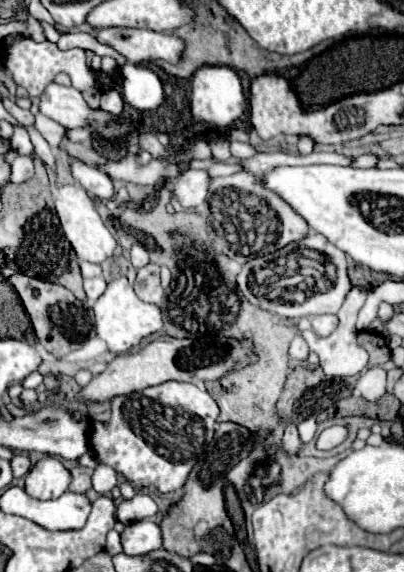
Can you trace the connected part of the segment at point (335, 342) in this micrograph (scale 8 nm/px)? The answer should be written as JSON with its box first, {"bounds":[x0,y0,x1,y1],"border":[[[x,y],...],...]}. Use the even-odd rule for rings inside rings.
{"bounds":[301,286,367,378],"border":[[[353,286],[353,290],[347,294],[347,300],[345,304],[341,306],[341,312],[339,312],[339,328],[329,336],[329,338],[317,338],[317,340],[311,340],[311,330],[303,330],[301,336],[305,338],[305,342],[309,344],[311,352],[315,352],[321,360],[321,368],[323,372],[327,374],[327,378],[349,378],[349,376],[355,376],[359,374],[365,366],[367,366],[367,352],[365,348],[359,346],[357,341],[357,335],[359,330],[355,326],[355,320],[357,320],[357,312],[361,310],[363,302],[365,302],[365,296],[367,296],[367,290],[365,288],[359,288],[359,286]]]}

